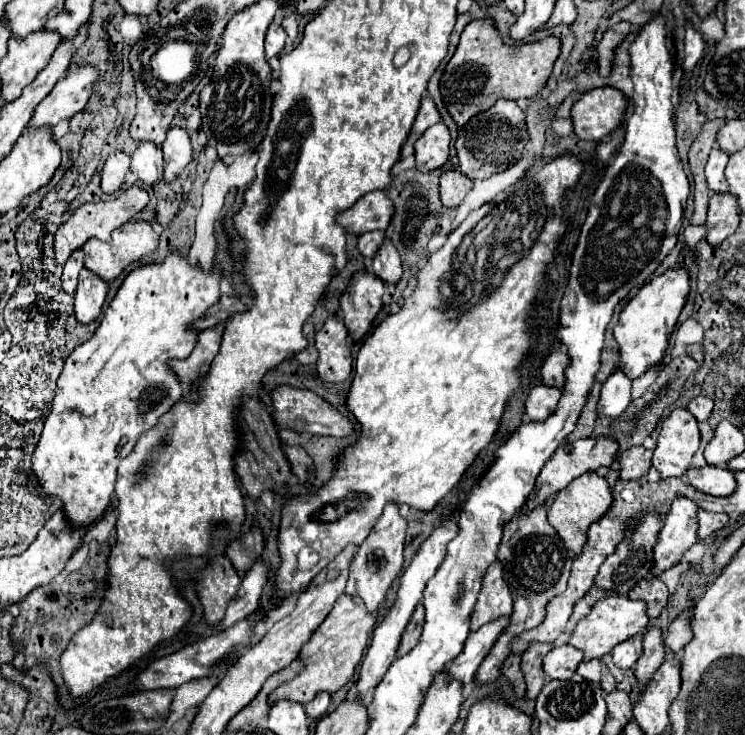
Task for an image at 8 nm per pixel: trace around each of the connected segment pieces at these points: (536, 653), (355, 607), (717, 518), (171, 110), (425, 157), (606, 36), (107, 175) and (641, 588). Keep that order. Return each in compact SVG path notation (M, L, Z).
M531 643L527 651L523 653L521 669L525 673L527 681L527 697L535 699L545 685L545 673L543 673L543 659L553 649L551 643Z
M341 595L333 607L333 611L327 615L323 625L313 633L313 639L309 639L309 645L305 645L305 651L301 653L301 661L305 661L303 671L289 683L283 683L273 691L273 701L275 699L291 699L297 703L309 703L317 693L329 691L335 693L343 685L347 685L357 669L357 665L363 659L363 653L369 645L371 633L381 621L379 611L371 613L367 611L365 603L359 597L351 595Z
M701 509L697 511L697 519L699 519L699 531L697 531L699 539L705 539L711 533L723 529L729 521L729 517L725 513L709 513L709 511L701 511Z
M145 75L135 81L135 91L137 115L131 121L131 137L135 141L151 141L161 147L179 107L177 103L153 103L153 95L149 95L149 87L145 87Z
M445 123L429 127L415 143L415 159L419 171L433 171L447 163L449 159L451 135Z
M621 21L613 27L609 27L605 33L603 33L603 39L601 39L601 73L603 75L609 75L609 69L611 69L611 59L613 59L613 49L625 39L625 35L631 31L631 23L629 21Z
M123 151L111 153L101 171L101 191L105 195L115 195L121 189L127 171L129 171L129 155Z
M641 579L641 583L629 591L629 599L645 601L649 617L659 617L667 605L669 591L661 579Z

